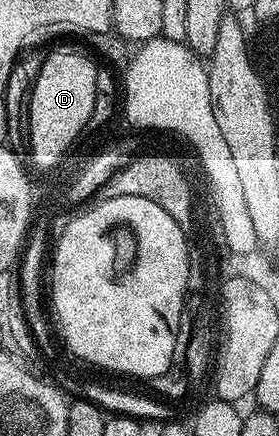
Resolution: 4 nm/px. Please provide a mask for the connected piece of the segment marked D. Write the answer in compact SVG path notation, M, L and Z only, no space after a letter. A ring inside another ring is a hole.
M55 50L44 60L35 78L35 87L29 90L29 158L35 161L37 169L53 169L62 160L63 153L78 140L79 133L87 130L87 122L93 112L99 69L89 55L78 54L75 50Z

